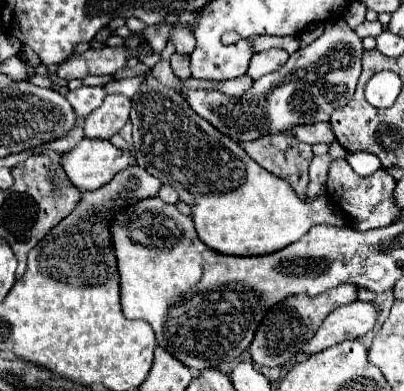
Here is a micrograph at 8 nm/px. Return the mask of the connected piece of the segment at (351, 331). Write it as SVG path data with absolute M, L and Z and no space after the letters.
M354 300L346 306L340 306L338 310L330 312L314 338L306 344L308 354L320 352L324 348L330 348L334 344L340 344L344 340L360 338L366 332L370 332L378 320L380 312L378 306L372 302L360 302Z

